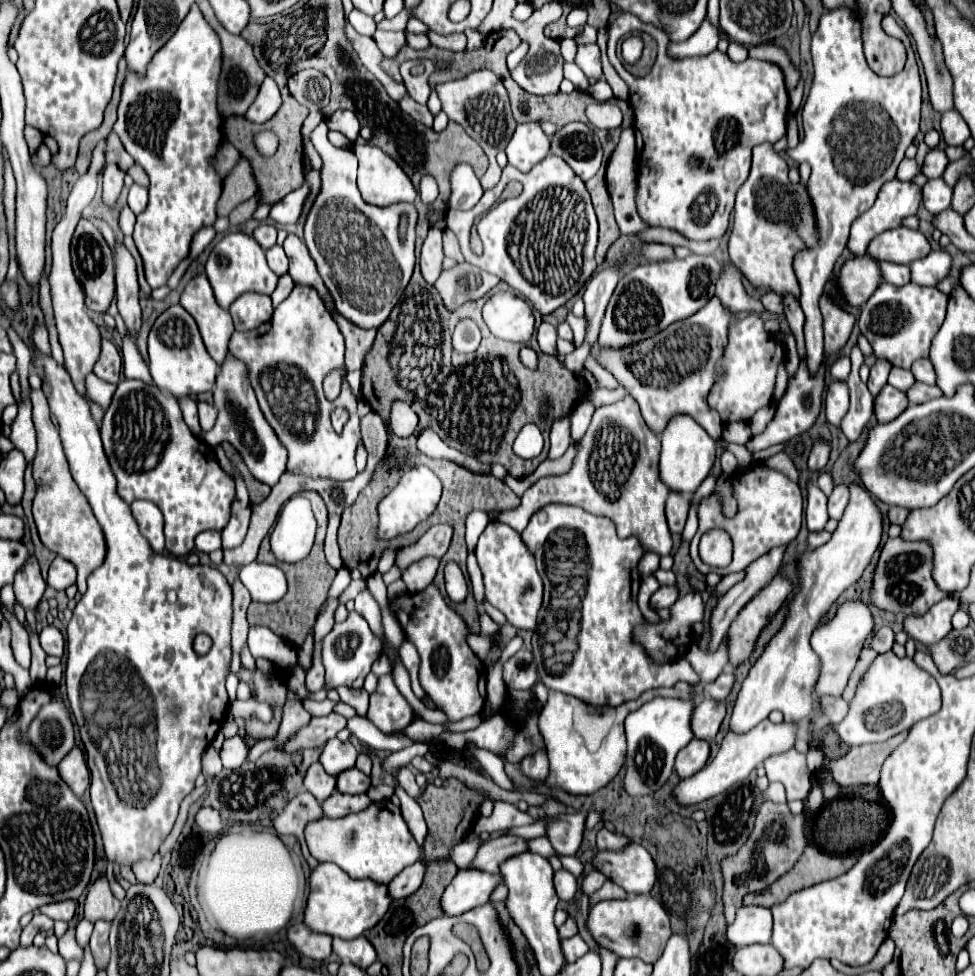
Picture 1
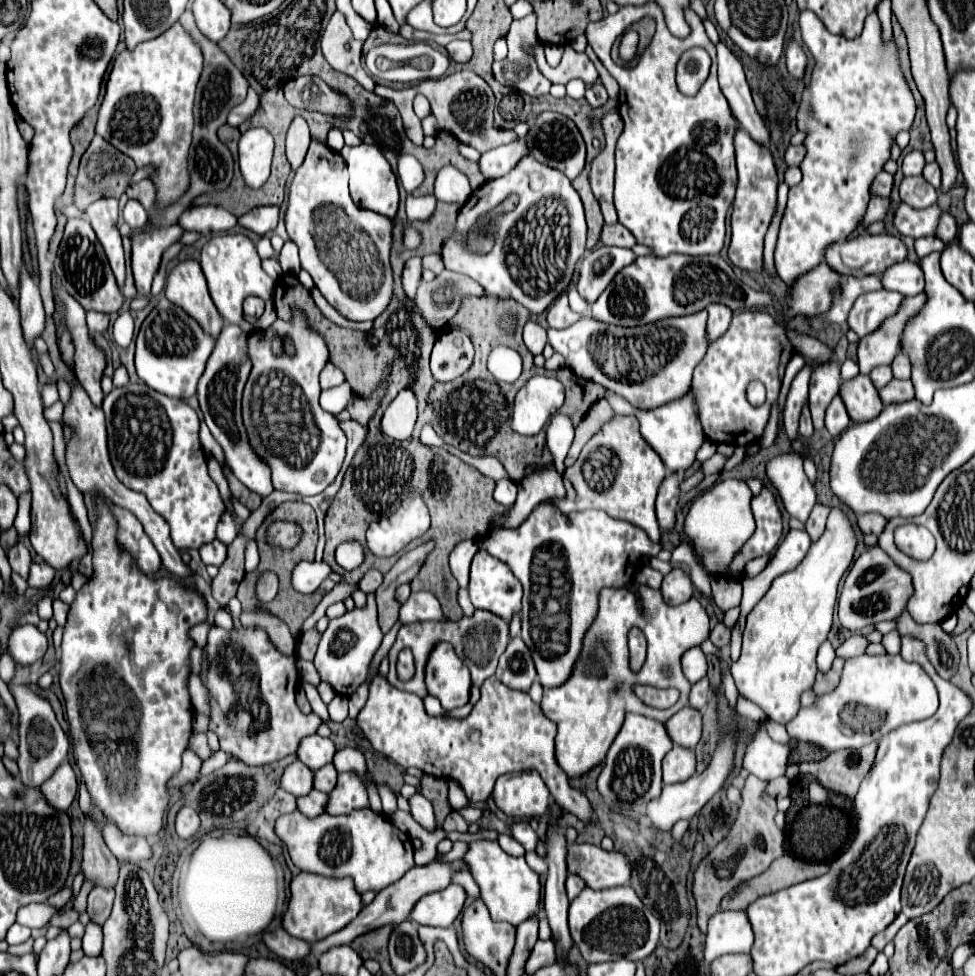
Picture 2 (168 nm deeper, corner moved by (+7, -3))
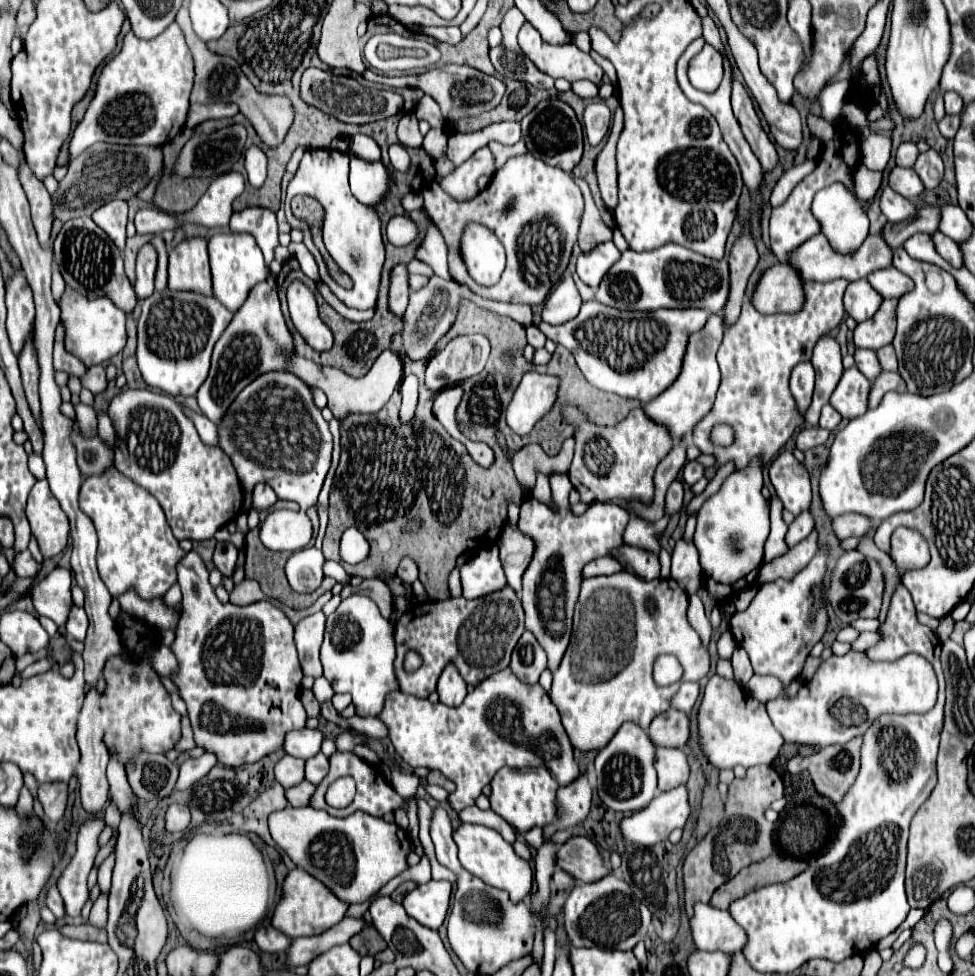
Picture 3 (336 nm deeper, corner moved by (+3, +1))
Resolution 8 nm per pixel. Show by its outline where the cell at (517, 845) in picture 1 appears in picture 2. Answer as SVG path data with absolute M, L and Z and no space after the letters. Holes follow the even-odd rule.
M454 861L454 863L428 863L424 867L412 867L410 871L406 871L406 875L402 875L396 883L392 883L392 887L386 887L378 893L378 897L372 901L372 905L366 905L352 923L348 923L344 929L328 935L326 939L318 941L318 943L310 943L310 949L312 953L316 955L322 955L324 951L328 951L330 947L338 947L338 945L348 945L352 939L368 933L368 931L374 931L374 929L380 929L382 925L386 925L388 921L404 921L408 919L414 903L422 897L422 895L428 895L428 893L434 893L434 891L442 891L444 887L450 885L450 877L452 877L452 871L456 867L464 867L462 861Z

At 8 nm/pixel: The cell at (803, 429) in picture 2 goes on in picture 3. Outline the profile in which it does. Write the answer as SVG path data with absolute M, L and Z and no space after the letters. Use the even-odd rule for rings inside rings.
M810 361L800 363L790 377L790 391L796 399L796 409L802 413L810 407L812 403L812 393L814 393L814 367Z

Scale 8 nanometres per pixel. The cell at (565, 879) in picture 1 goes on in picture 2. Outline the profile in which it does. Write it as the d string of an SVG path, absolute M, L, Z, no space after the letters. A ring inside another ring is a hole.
M532 851L532 853L526 853L524 859L526 859L526 863L528 863L528 865L538 873L538 875L546 875L546 871L548 871L546 861L544 861L542 857L538 857L534 851Z

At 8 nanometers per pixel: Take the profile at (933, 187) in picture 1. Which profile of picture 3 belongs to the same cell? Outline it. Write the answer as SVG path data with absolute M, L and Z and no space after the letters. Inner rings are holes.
M904 167L892 169L890 187L906 199L916 199L924 193L924 183L920 183L920 177L916 175L916 171L904 169Z

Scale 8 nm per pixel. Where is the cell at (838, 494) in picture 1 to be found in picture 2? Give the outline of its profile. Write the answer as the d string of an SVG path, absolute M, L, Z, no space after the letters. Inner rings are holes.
M816 505L816 507L812 509L812 513L810 513L808 521L806 521L806 531L808 531L812 543L818 541L818 537L824 533L828 513L830 513L830 507L826 507L826 505Z

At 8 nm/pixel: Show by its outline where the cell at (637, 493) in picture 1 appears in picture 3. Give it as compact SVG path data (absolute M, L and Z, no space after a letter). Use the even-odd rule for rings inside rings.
M564 407L564 417L576 423L576 453L570 467L570 481L580 493L582 503L624 497L628 501L640 499L640 503L650 503L654 495L654 471L660 459L668 455L674 447L672 437L662 425L650 421L642 409L634 409L624 421L614 427L598 427L582 421L582 413L574 407Z

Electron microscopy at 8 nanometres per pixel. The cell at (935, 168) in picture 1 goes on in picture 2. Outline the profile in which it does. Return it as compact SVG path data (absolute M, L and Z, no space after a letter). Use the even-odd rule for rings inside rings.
M910 151L908 155L904 155L904 161L902 161L902 173L904 175L920 175L922 169L924 169L922 151Z

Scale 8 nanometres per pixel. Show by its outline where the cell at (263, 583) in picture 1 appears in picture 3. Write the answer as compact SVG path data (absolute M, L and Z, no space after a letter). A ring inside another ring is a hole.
M188 409L188 417L192 417L192 421L196 423L196 429L198 429L198 435L200 439L206 443L206 445L212 445L212 447L220 447L220 439L216 439L216 425L204 417L204 415L196 415Z

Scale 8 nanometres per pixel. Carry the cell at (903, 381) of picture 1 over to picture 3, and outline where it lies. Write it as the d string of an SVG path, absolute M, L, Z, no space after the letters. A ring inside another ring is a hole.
M856 349L856 367L872 381L876 379L876 375L882 373L882 367L880 367L880 361L876 359L876 351L870 351L870 349Z

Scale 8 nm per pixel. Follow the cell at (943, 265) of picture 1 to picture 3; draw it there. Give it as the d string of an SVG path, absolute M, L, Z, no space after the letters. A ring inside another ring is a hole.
M896 267L878 269L868 275L870 285L882 295L882 297L900 297L912 291L912 279L908 279L902 271L896 271Z

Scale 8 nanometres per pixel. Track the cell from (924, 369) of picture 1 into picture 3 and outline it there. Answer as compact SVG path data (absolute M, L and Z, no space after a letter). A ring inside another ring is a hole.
M886 345L876 353L878 353L880 365L882 365L884 371L898 371L898 359L896 359L896 351L894 351L892 345Z

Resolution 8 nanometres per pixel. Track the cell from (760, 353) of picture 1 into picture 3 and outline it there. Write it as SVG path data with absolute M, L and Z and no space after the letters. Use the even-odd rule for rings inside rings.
M846 279L804 283L806 305L798 313L760 315L750 301L744 301L740 317L732 327L726 329L718 351L722 383L716 403L694 429L694 445L702 453L712 453L718 459L714 469L706 469L708 479L712 479L716 469L726 461L734 461L736 469L744 469L750 459L762 455L766 465L786 445L794 429L804 423L802 415L796 411L794 397L788 389L788 379L798 363L810 361L816 341L836 329L844 319L844 287L848 287ZM720 423L734 429L734 443L728 447L714 445L710 439L714 425Z

